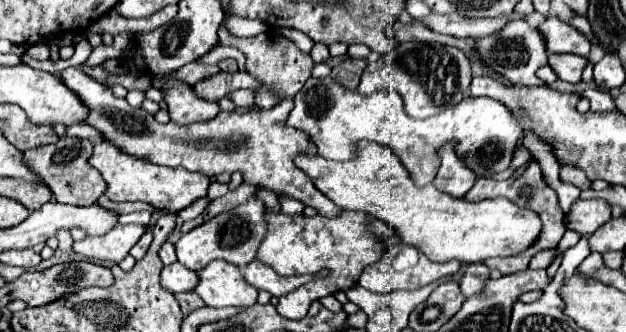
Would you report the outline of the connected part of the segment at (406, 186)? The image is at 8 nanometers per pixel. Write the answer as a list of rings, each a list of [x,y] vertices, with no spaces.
[[[360,143],[358,151],[360,151],[360,157],[352,161],[342,161],[342,163],[328,161],[320,155],[316,157],[298,155],[294,163],[298,169],[302,169],[312,179],[316,189],[324,193],[330,201],[334,201],[340,209],[360,211],[360,213],[366,213],[366,215],[372,215],[384,221],[396,231],[396,237],[402,243],[416,247],[420,253],[424,253],[432,261],[458,259],[462,263],[478,263],[490,257],[512,257],[512,255],[526,251],[530,245],[534,245],[542,231],[542,221],[532,209],[518,207],[516,203],[508,199],[484,199],[480,203],[452,199],[450,195],[444,195],[442,191],[438,191],[434,185],[418,187],[412,181],[406,167],[400,163],[400,159],[392,153],[392,149],[378,145],[378,143]]]

